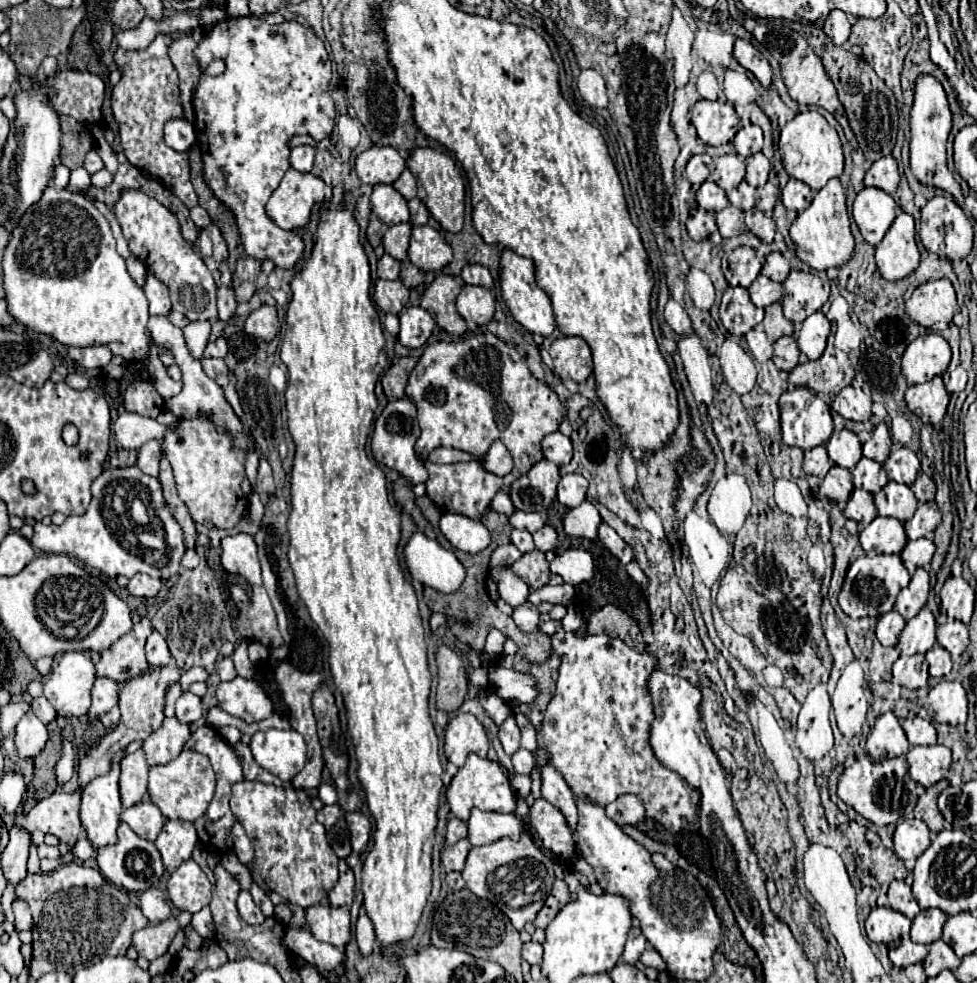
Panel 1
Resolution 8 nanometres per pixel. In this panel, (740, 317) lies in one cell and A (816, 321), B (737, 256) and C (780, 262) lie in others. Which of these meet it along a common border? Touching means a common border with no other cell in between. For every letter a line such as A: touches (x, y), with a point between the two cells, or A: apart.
A: apart
B: touches (739, 286)
C: apart

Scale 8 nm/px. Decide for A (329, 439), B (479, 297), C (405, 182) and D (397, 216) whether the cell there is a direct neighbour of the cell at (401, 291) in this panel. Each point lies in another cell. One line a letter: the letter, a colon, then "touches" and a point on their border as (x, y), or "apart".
A: touches (375, 306)
B: apart
C: apart
D: apart

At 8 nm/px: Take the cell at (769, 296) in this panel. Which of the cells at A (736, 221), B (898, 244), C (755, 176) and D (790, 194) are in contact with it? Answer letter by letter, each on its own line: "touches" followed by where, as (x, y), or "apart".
A: apart
B: apart
C: apart
D: apart

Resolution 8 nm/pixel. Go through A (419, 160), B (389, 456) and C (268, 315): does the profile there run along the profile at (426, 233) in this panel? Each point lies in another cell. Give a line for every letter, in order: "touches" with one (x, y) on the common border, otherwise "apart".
A: touches (438, 228)
B: apart
C: apart

